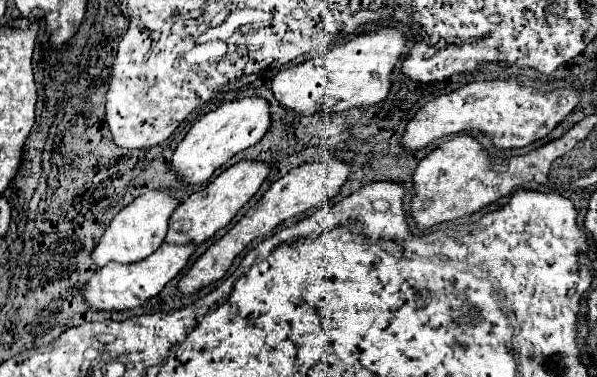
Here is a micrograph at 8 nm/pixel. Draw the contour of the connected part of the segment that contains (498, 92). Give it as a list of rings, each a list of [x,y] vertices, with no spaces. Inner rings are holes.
[[[516,80],[470,82],[450,94],[438,96],[428,104],[424,104],[408,122],[400,144],[406,150],[414,152],[450,134],[480,132],[488,136],[494,148],[500,152],[524,148],[534,140],[540,140],[546,134],[550,134],[558,126],[558,122],[562,122],[574,110],[578,100],[580,100],[580,90],[574,86],[554,94],[536,94],[532,88],[522,86]]]

